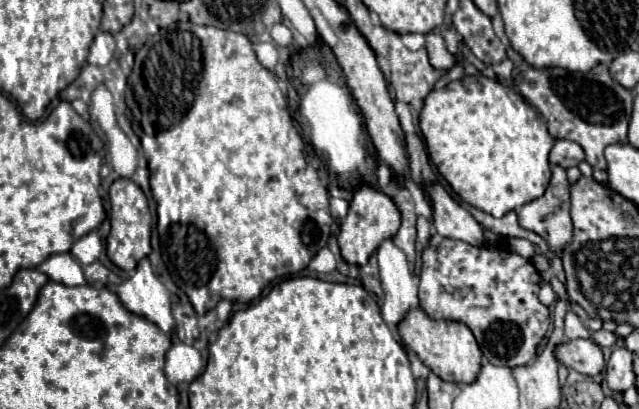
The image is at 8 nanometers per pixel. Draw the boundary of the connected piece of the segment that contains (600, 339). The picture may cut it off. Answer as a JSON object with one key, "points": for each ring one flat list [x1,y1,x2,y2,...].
{"points":[[604,329,596,331,596,333,592,335,592,339,594,339,600,347,610,347,610,345,616,345,616,343,618,343,616,335,614,335,614,333,610,333,610,331,604,331]]}

